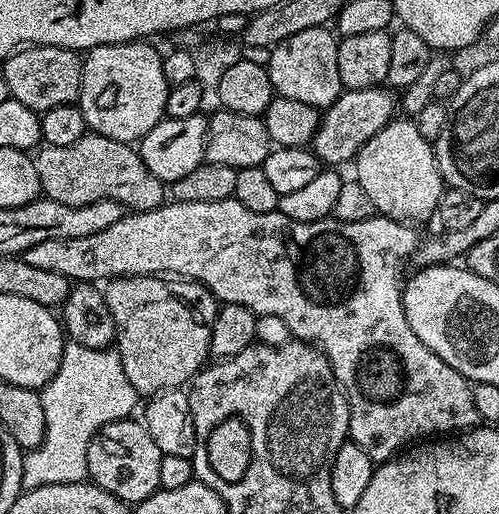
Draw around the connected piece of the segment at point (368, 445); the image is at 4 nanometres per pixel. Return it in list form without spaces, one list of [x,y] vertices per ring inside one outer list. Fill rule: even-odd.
[[[236,198],[224,201],[196,201],[195,203],[163,202],[161,207],[151,211],[135,211],[123,214],[116,225],[108,225],[108,229],[100,229],[100,233],[92,233],[89,237],[51,237],[48,241],[40,241],[40,245],[32,245],[32,249],[23,251],[21,258],[28,261],[35,269],[48,269],[51,273],[60,273],[65,279],[94,283],[95,281],[109,281],[124,275],[160,275],[163,277],[177,277],[191,279],[193,283],[203,283],[214,294],[219,304],[231,303],[232,305],[244,305],[255,315],[271,315],[280,317],[284,325],[288,325],[291,336],[295,340],[309,343],[311,347],[318,348],[334,371],[334,379],[346,394],[346,400],[350,406],[350,434],[349,442],[360,445],[364,453],[376,465],[385,463],[387,459],[393,459],[403,449],[425,440],[427,437],[438,437],[443,433],[461,433],[467,429],[479,426],[480,420],[476,411],[476,401],[472,401],[473,386],[469,379],[464,378],[452,365],[440,361],[416,333],[412,333],[412,325],[408,325],[408,317],[404,313],[402,304],[402,288],[404,286],[404,274],[402,266],[418,250],[420,235],[413,231],[411,224],[406,221],[389,219],[386,215],[374,214],[368,221],[340,221],[333,217],[301,223],[292,221],[292,217],[284,217],[278,211],[272,213],[252,213],[252,209],[244,209]]]

